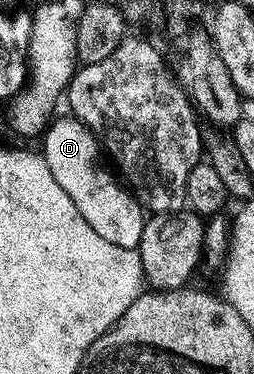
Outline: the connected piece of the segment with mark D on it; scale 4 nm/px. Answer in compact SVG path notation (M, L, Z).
M59 116L46 127L43 141L45 142L41 152L47 160L52 176L67 196L71 197L72 203L79 209L79 214L87 224L98 232L103 240L128 250L136 249L141 243L143 232L139 209L129 196L115 188L109 174L101 172L96 164L94 142L90 133L82 130L77 124L77 118Z

